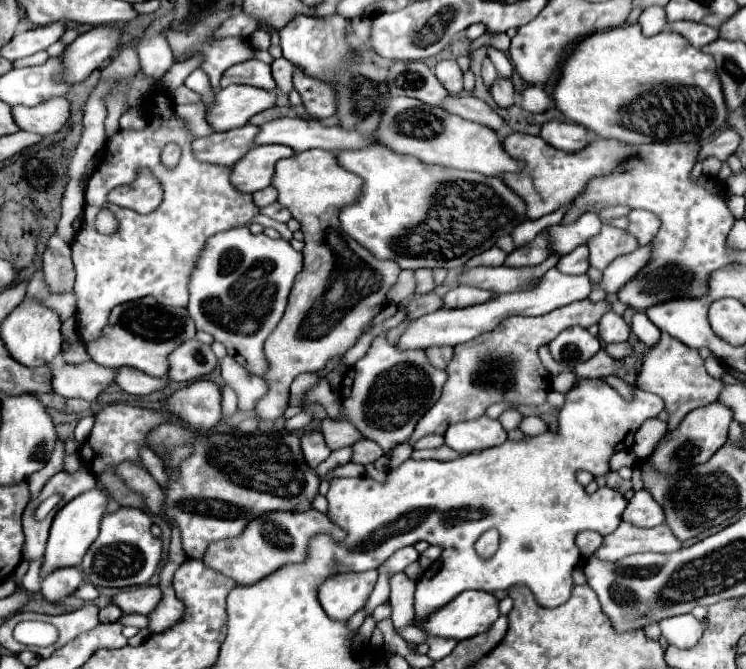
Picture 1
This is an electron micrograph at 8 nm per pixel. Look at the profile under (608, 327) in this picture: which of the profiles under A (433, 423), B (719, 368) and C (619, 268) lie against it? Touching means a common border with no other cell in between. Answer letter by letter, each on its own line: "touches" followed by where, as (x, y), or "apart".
A: touches (603, 315)
B: apart
C: apart

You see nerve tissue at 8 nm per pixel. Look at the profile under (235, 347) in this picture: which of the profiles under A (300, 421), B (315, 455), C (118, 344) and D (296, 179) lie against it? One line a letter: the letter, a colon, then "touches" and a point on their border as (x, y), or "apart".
A: apart
B: apart
C: touches (191, 318)
D: touches (281, 317)

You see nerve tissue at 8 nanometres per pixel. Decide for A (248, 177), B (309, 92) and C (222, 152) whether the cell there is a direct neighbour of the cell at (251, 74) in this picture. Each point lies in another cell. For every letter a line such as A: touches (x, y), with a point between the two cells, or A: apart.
A: apart
B: apart
C: apart

